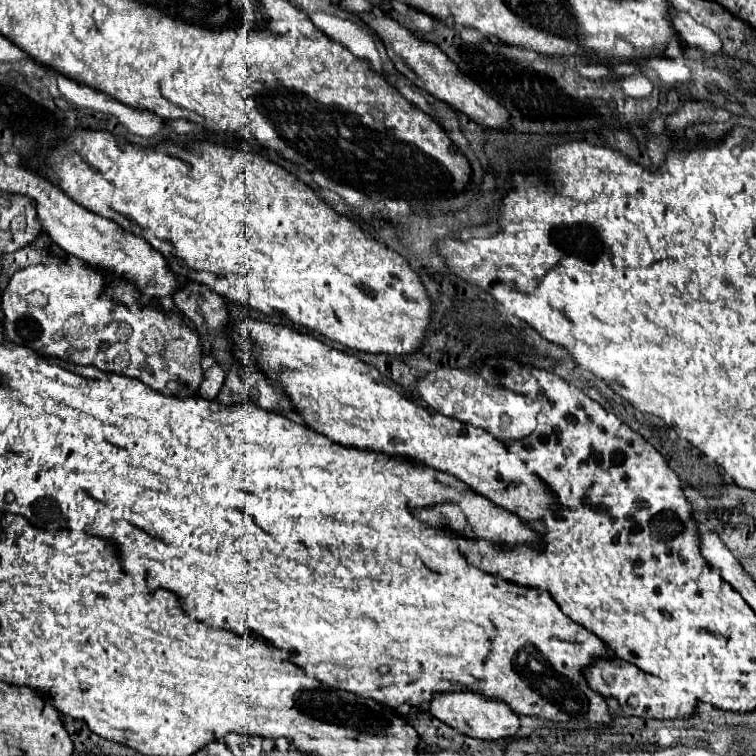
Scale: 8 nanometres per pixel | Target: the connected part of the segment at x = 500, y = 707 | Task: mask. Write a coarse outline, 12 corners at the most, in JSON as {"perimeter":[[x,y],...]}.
{"perimeter":[[477,692],[435,694],[429,712],[461,734],[499,740],[519,716]]}

